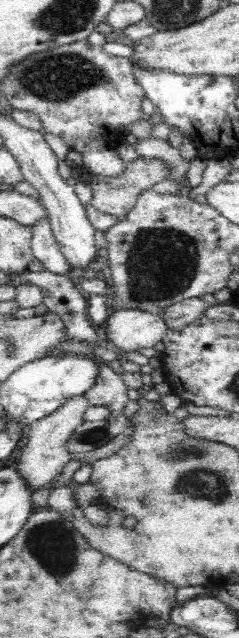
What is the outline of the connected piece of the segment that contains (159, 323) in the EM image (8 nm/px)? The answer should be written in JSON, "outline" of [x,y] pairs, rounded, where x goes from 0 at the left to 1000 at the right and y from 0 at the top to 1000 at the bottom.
{"outline":[[[490,486],[448,497],[444,530],[498,549],[582,552],[678,536],[699,516],[682,495],[607,486]]]}

